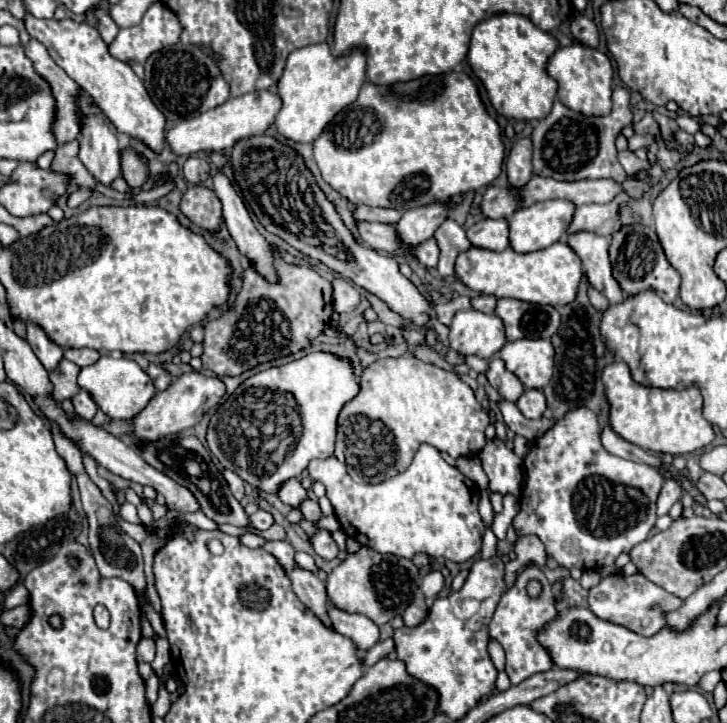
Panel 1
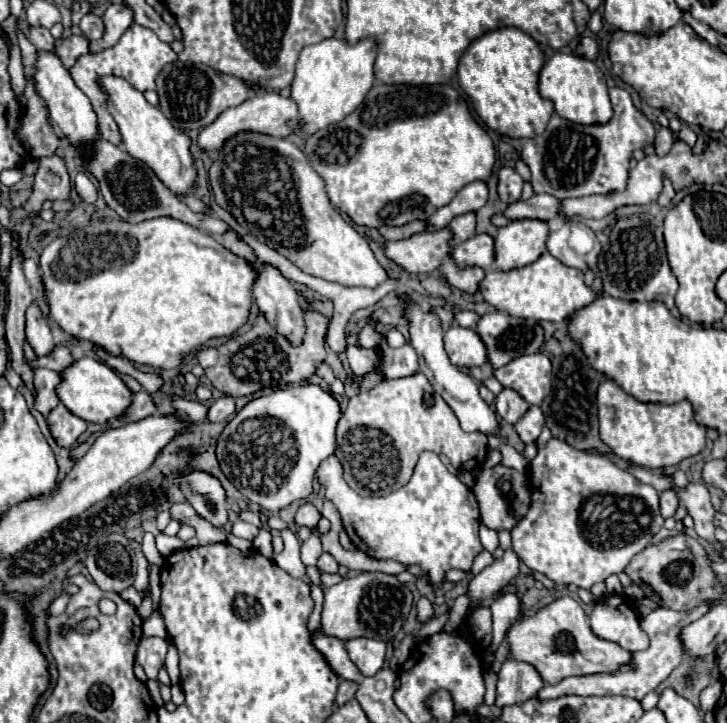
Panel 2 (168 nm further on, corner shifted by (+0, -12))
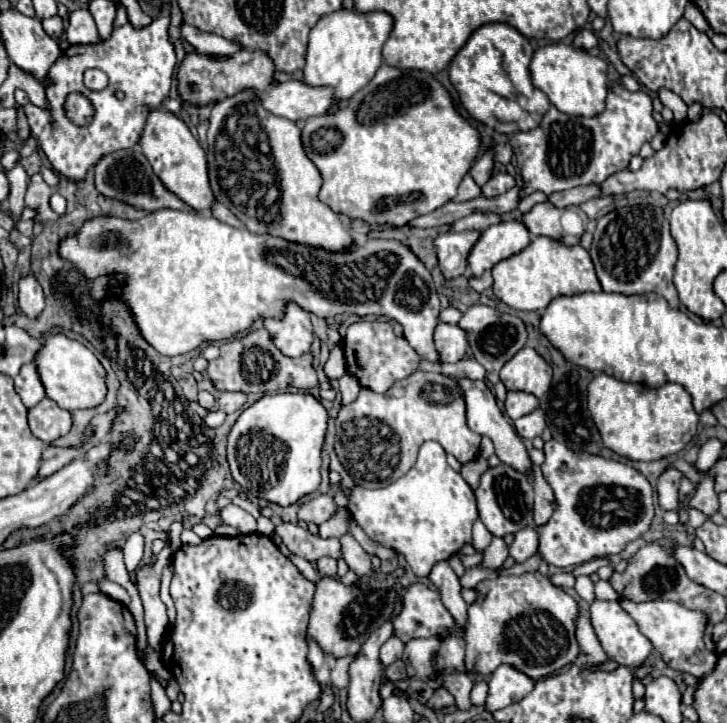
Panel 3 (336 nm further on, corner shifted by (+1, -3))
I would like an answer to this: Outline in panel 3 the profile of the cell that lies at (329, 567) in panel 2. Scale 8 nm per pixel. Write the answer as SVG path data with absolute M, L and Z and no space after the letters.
M323 557L317 561L317 569L323 577L337 577L337 561L331 557Z

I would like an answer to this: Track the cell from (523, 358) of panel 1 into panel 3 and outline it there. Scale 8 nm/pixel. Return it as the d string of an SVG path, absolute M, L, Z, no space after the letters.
M523 347L501 369L501 381L507 391L525 391L535 397L543 397L551 385L551 367L531 347Z

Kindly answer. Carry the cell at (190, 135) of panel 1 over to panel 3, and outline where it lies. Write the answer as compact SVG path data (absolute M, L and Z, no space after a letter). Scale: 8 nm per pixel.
M295 79L287 83L275 83L259 97L267 111L291 121L323 115L335 101L331 87L309 87L307 83Z

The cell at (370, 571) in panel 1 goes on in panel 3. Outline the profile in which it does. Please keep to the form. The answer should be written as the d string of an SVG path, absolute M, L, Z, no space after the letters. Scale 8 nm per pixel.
M393 575L359 577L357 585L353 587L347 587L331 577L323 577L315 585L307 635L331 659L355 655L361 649L361 643L365 643L365 639L369 639L373 631L377 631L385 621L393 619L395 605L397 605L397 579Z

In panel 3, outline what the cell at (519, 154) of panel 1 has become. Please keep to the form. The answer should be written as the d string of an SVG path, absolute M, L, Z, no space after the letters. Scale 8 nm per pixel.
M499 173L493 175L483 187L481 187L481 197L497 197L505 191L509 191L515 185L515 179L509 173Z

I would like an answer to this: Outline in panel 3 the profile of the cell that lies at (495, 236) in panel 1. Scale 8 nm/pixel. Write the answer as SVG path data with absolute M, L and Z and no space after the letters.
M445 231L433 239L439 269L445 279L455 279L467 273L467 257L479 235L479 231Z

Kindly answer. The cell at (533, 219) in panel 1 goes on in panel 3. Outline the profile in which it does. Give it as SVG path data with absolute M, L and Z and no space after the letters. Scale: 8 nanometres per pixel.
M501 221L485 229L469 253L469 277L479 277L499 261L523 251L529 245L529 231L521 221Z

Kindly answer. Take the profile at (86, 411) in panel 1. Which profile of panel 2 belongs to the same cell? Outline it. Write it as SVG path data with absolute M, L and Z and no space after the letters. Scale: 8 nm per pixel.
M58 404L46 418L50 422L50 428L52 428L52 436L58 440L60 446L72 446L76 444L78 436L82 432L86 432L88 424L74 416L64 404Z

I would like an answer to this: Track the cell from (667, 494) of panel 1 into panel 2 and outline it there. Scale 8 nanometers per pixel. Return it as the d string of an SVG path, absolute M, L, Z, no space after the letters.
M664 490L660 494L660 514L662 518L670 518L676 514L676 508L678 508L678 496L674 490Z

